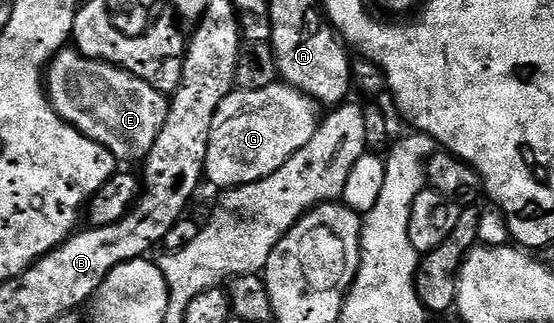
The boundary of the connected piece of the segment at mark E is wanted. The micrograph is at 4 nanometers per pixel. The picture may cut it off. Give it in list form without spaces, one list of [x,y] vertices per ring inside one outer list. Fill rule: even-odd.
[[[74,46],[64,47],[47,65],[45,87],[59,116],[108,148],[119,162],[146,161],[161,126],[165,126],[169,100],[164,93],[115,64],[85,58]]]

